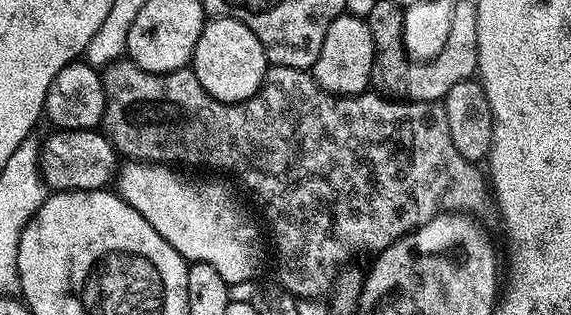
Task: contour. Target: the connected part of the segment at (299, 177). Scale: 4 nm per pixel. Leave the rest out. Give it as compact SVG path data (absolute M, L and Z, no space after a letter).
M121 60L119 62L111 62L109 66L103 67L102 77L104 80L104 95L106 96L106 108L104 109L104 120L102 123L103 133L106 135L112 147L116 149L117 155L123 156L128 160L135 160L138 162L159 162L161 164L184 164L180 162L205 162L208 166L213 166L216 170L233 170L238 177L244 181L244 186L248 190L252 190L252 194L258 201L264 202L264 214L268 217L268 226L272 229L272 238L270 234L270 242L276 245L276 258L280 261L280 278L278 278L279 285L284 289L289 290L292 294L301 298L315 298L319 299L321 296L327 295L331 291L337 274L340 272L342 263L355 250L372 250L371 252L379 252L392 242L396 242L403 236L408 234L411 230L417 230L422 224L426 224L430 219L436 217L438 212L476 212L476 209L484 202L484 197L489 197L490 186L486 181L486 174L477 163L466 160L462 156L462 152L458 152L458 147L454 144L454 139L450 136L450 127L446 125L446 112L443 105L437 104L435 101L427 100L393 100L379 92L365 92L362 94L353 94L351 96L337 96L323 90L312 77L308 70L299 70L298 68L290 68L289 66L273 66L269 65L268 71L264 74L264 82L260 86L260 91L254 96L250 96L245 102L219 102L210 96L210 92L206 92L206 88L202 88L202 84L198 84L198 76L190 68L183 70L175 70L169 74L155 74L154 72L146 72L142 68L138 68L130 60Z

